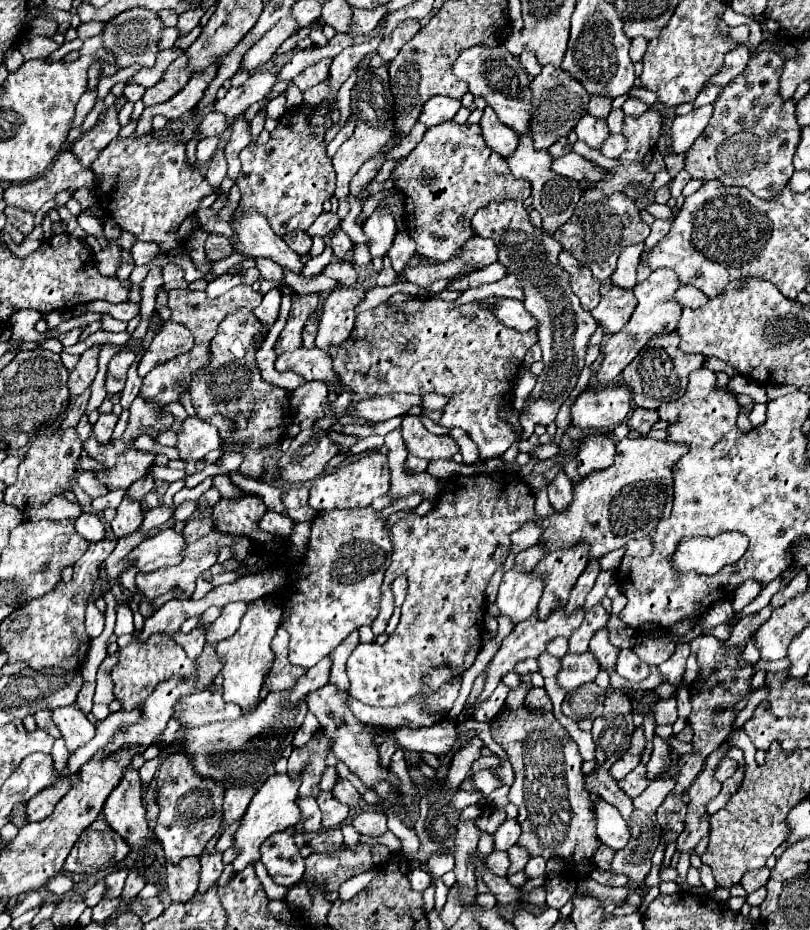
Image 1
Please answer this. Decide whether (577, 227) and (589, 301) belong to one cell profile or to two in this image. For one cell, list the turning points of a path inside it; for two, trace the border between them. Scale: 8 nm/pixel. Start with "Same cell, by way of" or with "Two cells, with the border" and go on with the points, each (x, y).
Two cells, with the border (564, 249), (568, 253), (571, 253), (577, 260), (579, 260), (579, 262), (583, 264), (583, 266), (588, 266), (591, 269), (592, 275), (601, 282)

